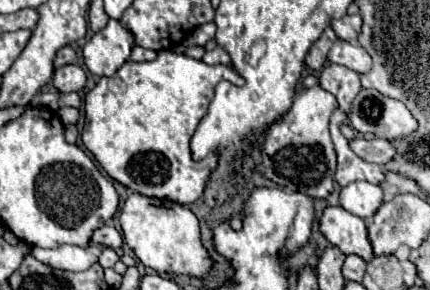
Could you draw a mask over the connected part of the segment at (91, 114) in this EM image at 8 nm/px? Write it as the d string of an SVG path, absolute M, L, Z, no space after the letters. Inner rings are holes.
M160 51L154 61L126 61L112 77L102 77L86 95L82 141L104 171L132 191L180 205L192 203L204 193L218 167L216 153L194 161L190 139L200 119L208 113L214 87L220 81L244 85L244 77L228 65L206 65L204 61L172 51Z

